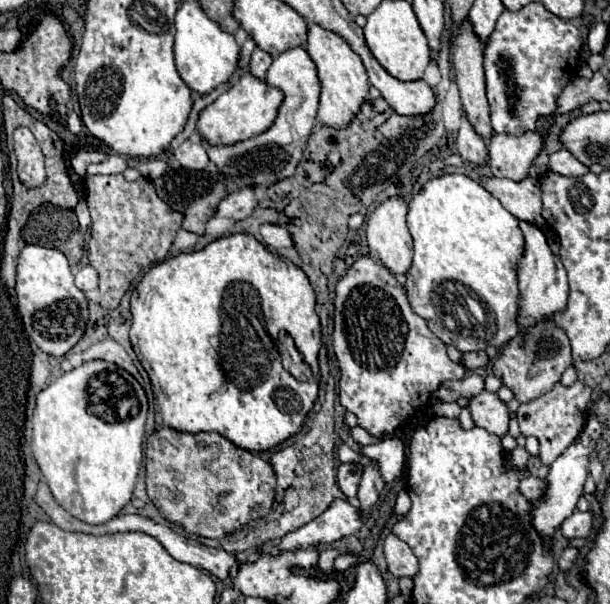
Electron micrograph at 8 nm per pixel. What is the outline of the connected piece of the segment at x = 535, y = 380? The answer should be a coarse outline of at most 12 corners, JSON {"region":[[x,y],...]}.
{"region":[[553,322],[515,336],[493,374],[515,400],[547,394],[571,366]]}

